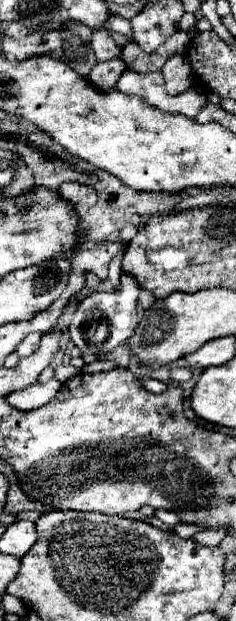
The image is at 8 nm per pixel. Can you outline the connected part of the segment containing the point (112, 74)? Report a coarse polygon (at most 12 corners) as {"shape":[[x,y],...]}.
{"shape":[[121,58],[97,64],[89,74],[93,88],[115,90],[125,72]]}

